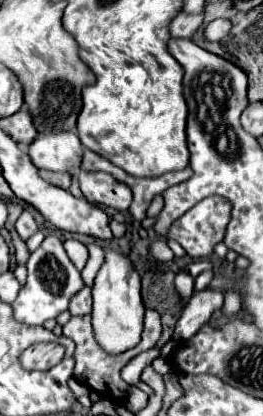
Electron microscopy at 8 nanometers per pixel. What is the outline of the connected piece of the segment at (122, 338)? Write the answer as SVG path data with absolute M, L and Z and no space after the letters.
M103 248L105 262L99 268L93 282L93 328L97 342L109 354L121 354L141 340L143 330L143 300L141 300L141 276L133 268L133 262L127 254L115 248Z

